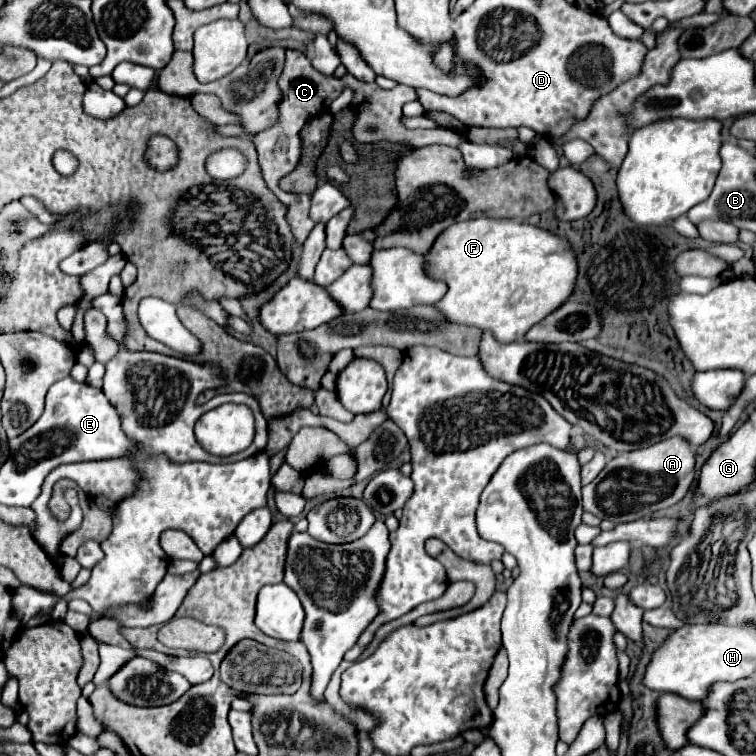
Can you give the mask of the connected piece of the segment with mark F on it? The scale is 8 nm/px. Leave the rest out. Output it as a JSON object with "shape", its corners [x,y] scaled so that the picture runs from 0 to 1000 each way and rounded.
{"shape":[[[636,286],[604,294],[581,310],[575,325],[570,325],[562,341],[565,362],[591,376],[591,389],[575,399],[575,407],[586,415],[586,421],[591,421],[591,426],[649,437],[655,450],[665,455],[692,450],[692,442],[708,426],[716,426],[726,413],[750,397],[761,373],[761,339],[750,331],[750,320],[745,320],[745,315],[737,315],[710,299],[668,288],[657,291]]]}

